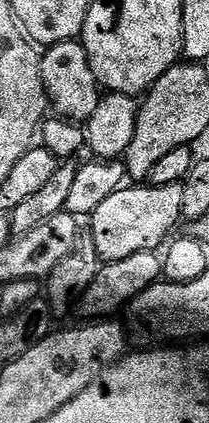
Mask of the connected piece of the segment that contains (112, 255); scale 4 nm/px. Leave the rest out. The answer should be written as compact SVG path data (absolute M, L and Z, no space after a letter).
M182 182L161 185L160 187L152 187L150 185L131 186L135 187L129 187L129 185L119 187L111 196L106 197L105 201L97 205L95 211L89 216L92 243L90 243L90 246L96 256L97 254L100 255L100 260L113 262L120 260L121 257L131 257L133 253L158 248L158 243L161 242L160 244L162 244L168 238L166 235L178 225L179 219L182 220L184 218L183 210L181 209Z

